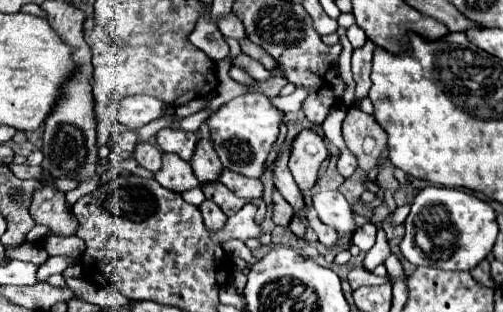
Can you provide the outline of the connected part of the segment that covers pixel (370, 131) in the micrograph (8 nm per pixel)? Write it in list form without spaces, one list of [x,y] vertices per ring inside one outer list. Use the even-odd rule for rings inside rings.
[[[350,106],[342,122],[342,134],[346,146],[358,158],[360,168],[372,170],[378,166],[388,134],[384,134],[374,116],[362,112],[358,106]]]

